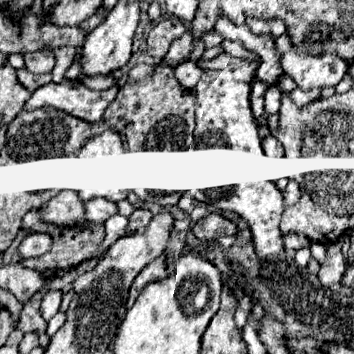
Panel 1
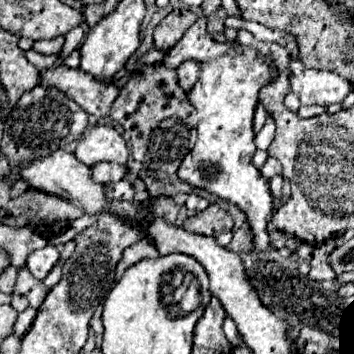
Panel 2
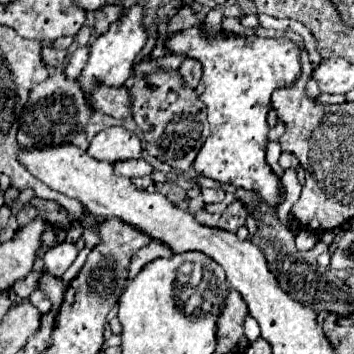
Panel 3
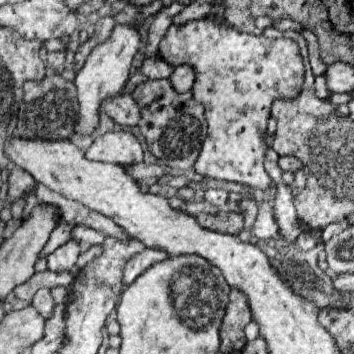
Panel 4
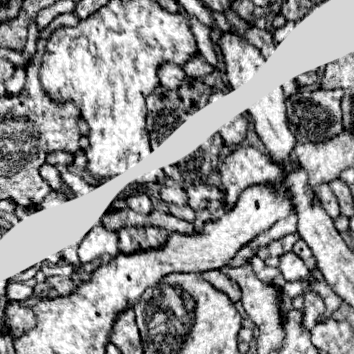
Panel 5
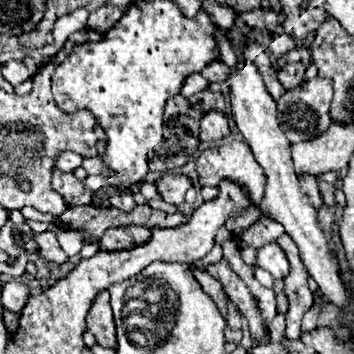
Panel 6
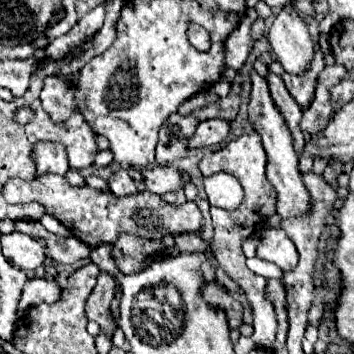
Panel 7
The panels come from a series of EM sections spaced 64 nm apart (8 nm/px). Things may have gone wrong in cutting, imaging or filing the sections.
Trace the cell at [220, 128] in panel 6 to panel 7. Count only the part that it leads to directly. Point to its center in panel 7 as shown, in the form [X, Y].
[210, 133]

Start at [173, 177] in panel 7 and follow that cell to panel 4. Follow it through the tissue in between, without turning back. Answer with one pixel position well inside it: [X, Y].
[141, 171]

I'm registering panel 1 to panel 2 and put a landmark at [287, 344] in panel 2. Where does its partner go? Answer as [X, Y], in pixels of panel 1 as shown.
[302, 351]

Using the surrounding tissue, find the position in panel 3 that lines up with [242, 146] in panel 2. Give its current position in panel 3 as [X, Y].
[256, 138]

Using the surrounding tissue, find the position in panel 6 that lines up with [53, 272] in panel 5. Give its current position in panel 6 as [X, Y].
[37, 267]

